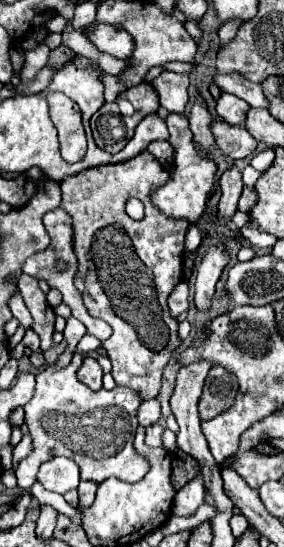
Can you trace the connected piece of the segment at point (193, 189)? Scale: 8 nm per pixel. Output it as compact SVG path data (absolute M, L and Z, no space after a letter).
M170 114L166 120L168 132L170 132L170 144L174 146L174 166L170 168L170 180L162 188L158 188L152 194L154 204L160 208L160 212L174 216L174 218L186 218L188 222L196 222L206 206L208 194L214 188L214 174L216 174L216 164L212 158L204 156L192 142L192 132L188 128L188 120L180 114Z

